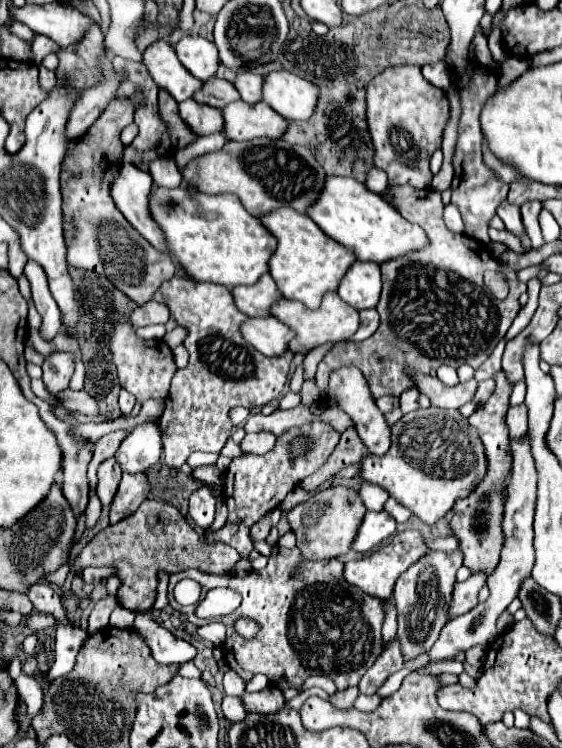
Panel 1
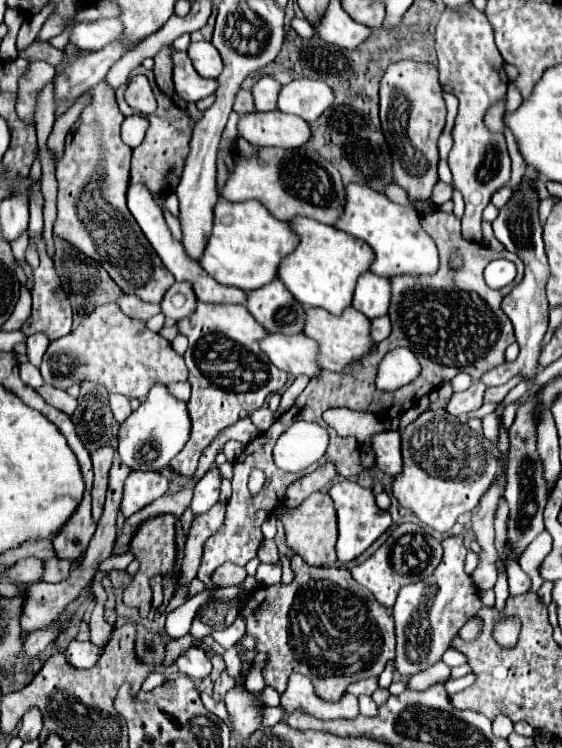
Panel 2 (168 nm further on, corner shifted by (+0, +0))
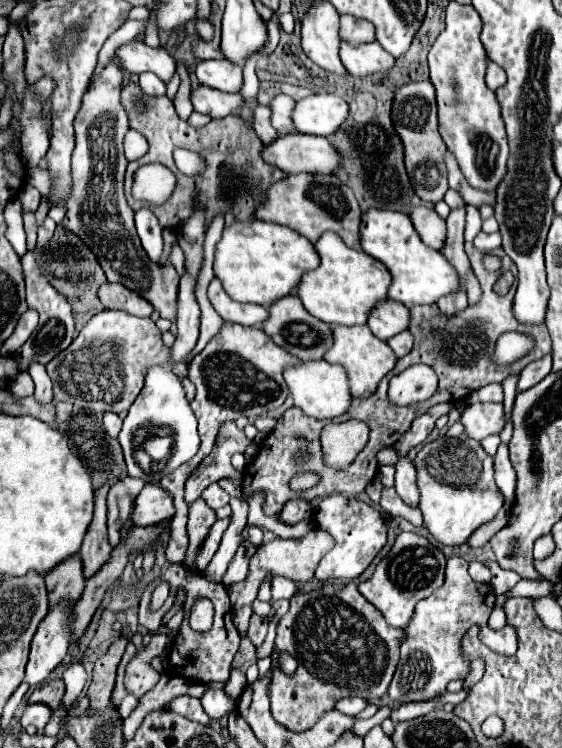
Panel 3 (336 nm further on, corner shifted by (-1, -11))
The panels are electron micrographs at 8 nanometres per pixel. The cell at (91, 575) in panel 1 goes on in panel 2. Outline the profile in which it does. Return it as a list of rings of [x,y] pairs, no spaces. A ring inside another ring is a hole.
[[[130,551],[122,553],[122,557],[116,557],[116,555],[112,555],[112,557],[108,557],[108,561],[104,561],[104,565],[100,565],[98,573],[110,573],[110,571],[122,571],[122,569],[126,569],[126,567],[128,567],[128,563],[130,563],[132,559],[134,559],[134,555],[132,555]]]

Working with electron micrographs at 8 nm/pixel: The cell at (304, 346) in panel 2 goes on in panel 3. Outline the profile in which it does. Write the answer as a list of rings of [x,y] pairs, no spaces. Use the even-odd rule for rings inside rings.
[[[319,360],[319,362],[303,362],[299,366],[291,366],[283,374],[293,396],[293,404],[299,406],[307,416],[317,420],[333,420],[349,410],[353,396],[349,392],[349,380],[345,368]]]

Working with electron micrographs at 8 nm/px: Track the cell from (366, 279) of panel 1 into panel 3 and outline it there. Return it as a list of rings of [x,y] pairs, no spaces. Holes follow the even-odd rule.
[[[387,300],[387,302],[381,302],[371,314],[369,314],[369,322],[367,326],[371,328],[371,332],[387,342],[389,338],[397,336],[399,332],[407,330],[409,328],[409,308],[403,306],[403,304],[397,304],[393,300]]]

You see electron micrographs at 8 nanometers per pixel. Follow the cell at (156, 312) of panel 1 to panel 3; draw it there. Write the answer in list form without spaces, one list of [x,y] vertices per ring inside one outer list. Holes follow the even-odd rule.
[[[105,282],[99,288],[97,296],[99,296],[101,304],[109,310],[125,310],[125,312],[139,316],[139,318],[147,318],[153,312],[153,306],[147,300],[141,300],[141,296],[137,296],[135,292],[121,288],[121,284]]]

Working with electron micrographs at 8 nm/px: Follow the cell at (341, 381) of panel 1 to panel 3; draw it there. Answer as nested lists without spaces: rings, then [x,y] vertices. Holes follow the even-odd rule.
[[[403,456],[399,460],[399,464],[395,466],[395,490],[401,496],[401,500],[407,506],[417,508],[419,506],[419,492],[417,492],[417,474],[415,474],[415,466],[407,460],[407,456]]]

